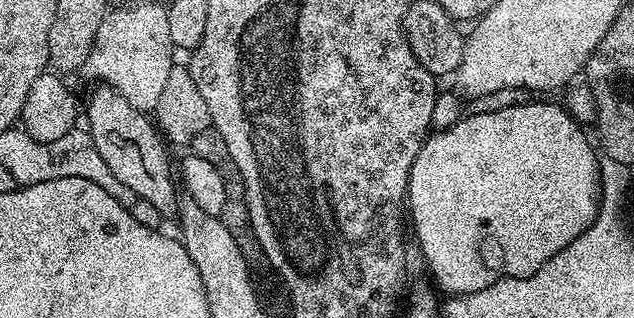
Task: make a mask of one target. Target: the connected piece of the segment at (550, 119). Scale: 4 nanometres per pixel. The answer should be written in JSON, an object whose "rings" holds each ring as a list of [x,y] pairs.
{"rings":[[[530,99],[524,105],[507,107],[503,111],[491,111],[487,115],[469,113],[460,121],[426,136],[421,144],[421,150],[413,161],[409,172],[409,187],[407,190],[407,217],[413,220],[413,233],[417,236],[417,245],[429,264],[429,273],[437,280],[436,288],[448,295],[460,295],[483,291],[483,287],[494,285],[505,277],[530,277],[547,259],[559,255],[563,247],[567,247],[592,223],[599,208],[599,157],[593,154],[589,141],[583,130],[577,126],[577,121],[561,105],[552,105],[545,99]]]}

